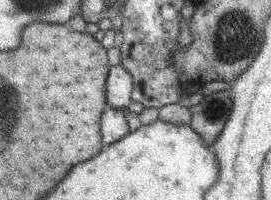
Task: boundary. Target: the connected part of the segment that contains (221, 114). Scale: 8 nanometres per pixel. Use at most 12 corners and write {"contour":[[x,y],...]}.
{"contour":[[231,90],[205,95],[189,126],[214,146],[232,112]]}

